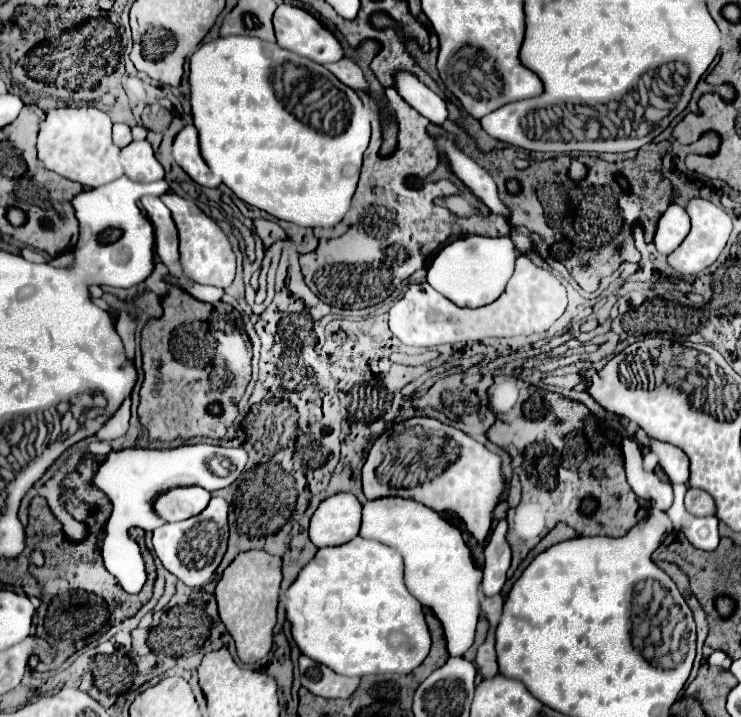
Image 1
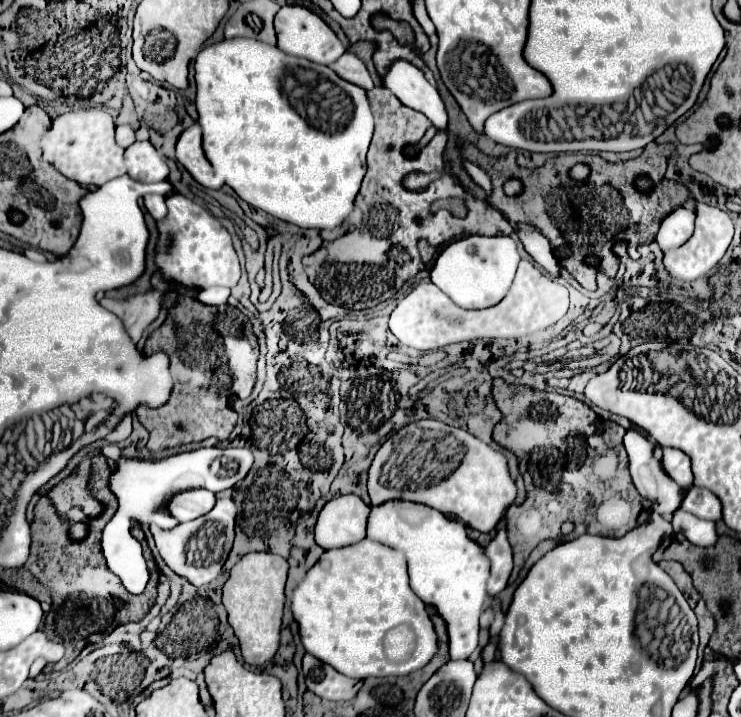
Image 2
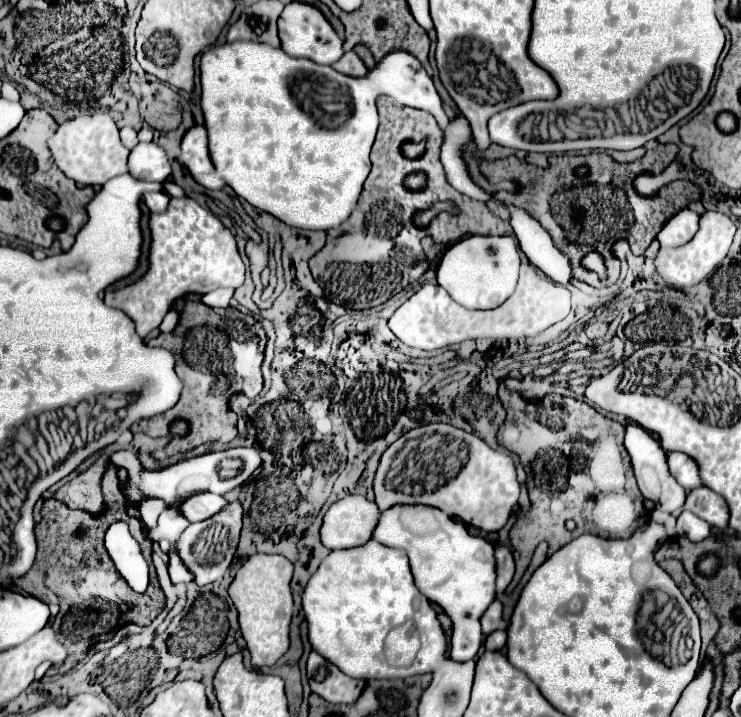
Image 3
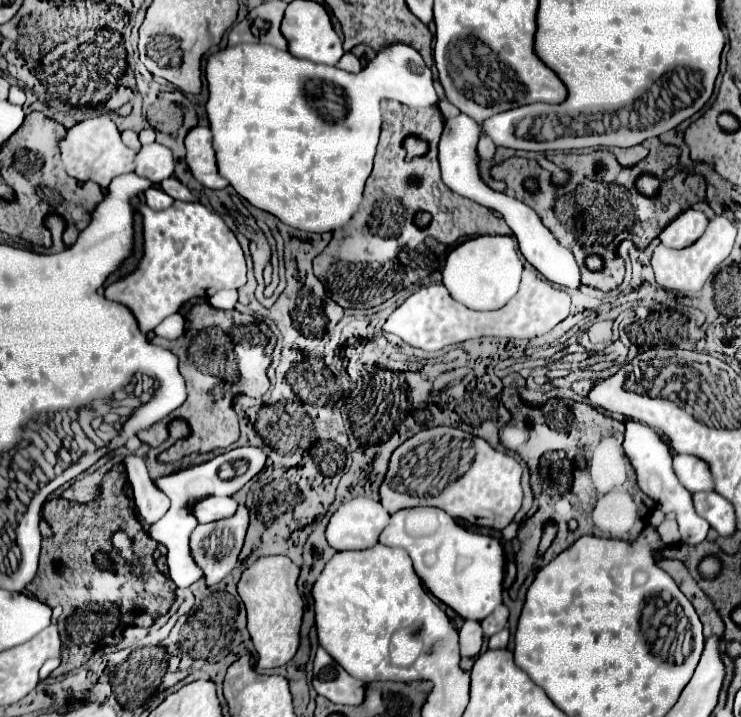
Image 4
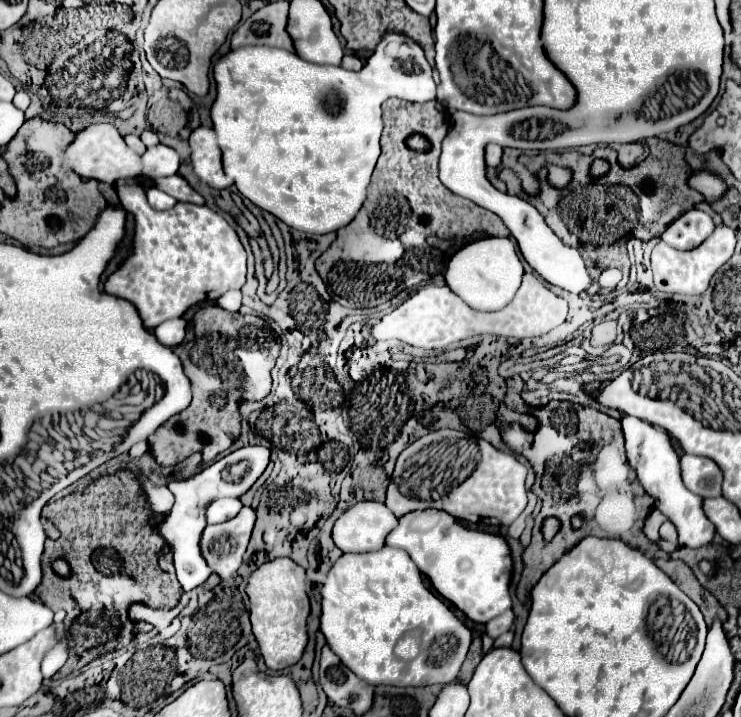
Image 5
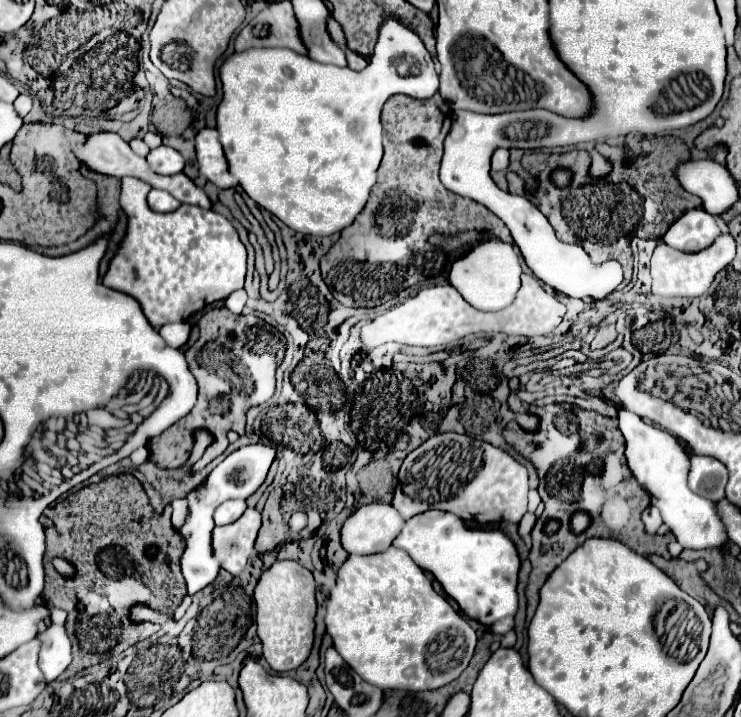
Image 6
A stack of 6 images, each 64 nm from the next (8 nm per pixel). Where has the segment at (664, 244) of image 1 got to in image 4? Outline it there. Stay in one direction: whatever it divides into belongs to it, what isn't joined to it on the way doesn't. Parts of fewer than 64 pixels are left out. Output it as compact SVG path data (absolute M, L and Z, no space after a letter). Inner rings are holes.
M686 210L682 212L678 218L674 218L662 232L660 232L660 240L662 244L666 244L668 248L686 248L690 244L694 244L706 230L708 226L708 218L704 212L698 210Z

